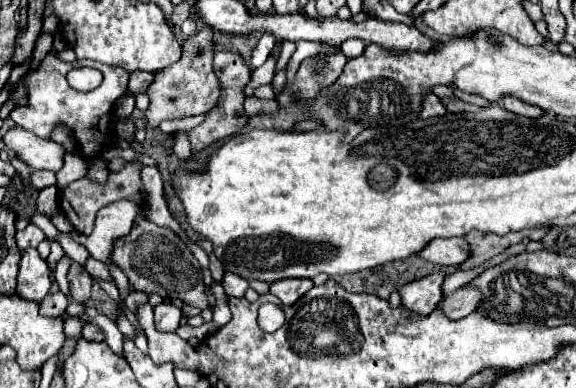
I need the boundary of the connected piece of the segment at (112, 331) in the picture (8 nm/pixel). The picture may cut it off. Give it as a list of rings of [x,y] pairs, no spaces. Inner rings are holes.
[[[97,314],[93,318],[93,324],[101,326],[105,330],[105,342],[109,344],[109,348],[115,352],[115,354],[121,354],[123,356],[123,334],[119,332],[119,328],[103,314]]]

